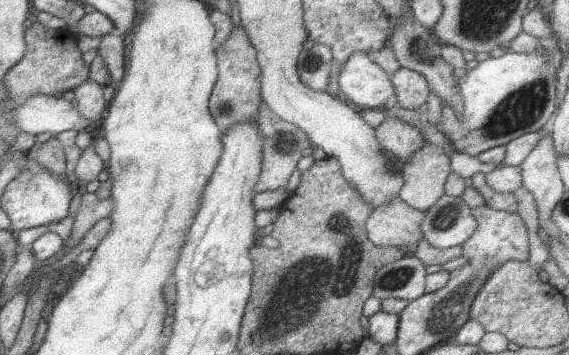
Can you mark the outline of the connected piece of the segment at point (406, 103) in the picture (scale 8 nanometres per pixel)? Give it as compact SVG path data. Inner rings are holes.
M400 67L396 73L390 75L390 81L396 89L392 103L396 103L404 109L418 109L418 107L422 107L422 103L428 101L430 85L428 85L426 77L422 77L418 71Z

